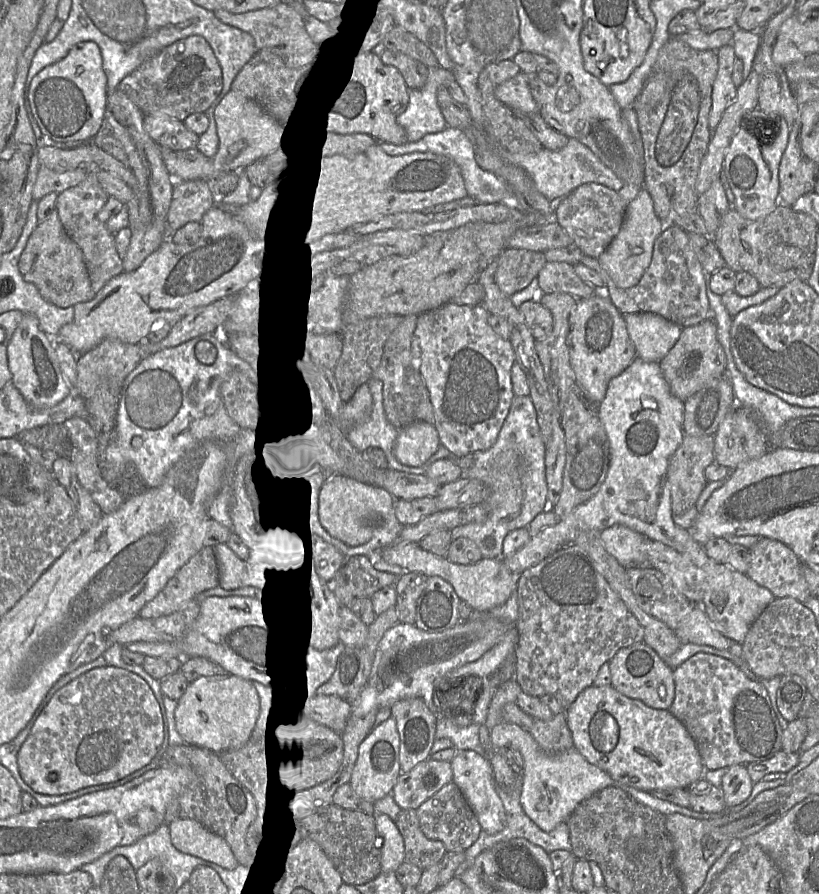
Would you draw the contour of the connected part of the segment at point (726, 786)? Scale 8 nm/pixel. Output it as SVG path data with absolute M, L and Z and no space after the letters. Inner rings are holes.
M746 765L730 766L721 784L727 810L745 801L750 796L753 785Z

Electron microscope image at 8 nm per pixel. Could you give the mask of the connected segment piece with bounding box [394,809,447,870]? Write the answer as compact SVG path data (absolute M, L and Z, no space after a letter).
M402 809L394 822L404 840L405 861L421 870L440 864L447 850L442 842L424 835L420 829L417 809Z

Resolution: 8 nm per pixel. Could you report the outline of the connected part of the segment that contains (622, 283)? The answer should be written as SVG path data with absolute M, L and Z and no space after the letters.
M643 188L638 196L627 204L624 220L618 234L597 258L618 288L627 289L638 284L651 263L654 242L663 232L665 226L666 223L655 213L651 195Z

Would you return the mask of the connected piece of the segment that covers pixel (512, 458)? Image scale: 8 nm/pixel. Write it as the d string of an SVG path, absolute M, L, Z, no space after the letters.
M514 396L509 413L494 445L487 450L472 453L473 465L463 476L477 479L490 488L489 497L483 501L488 517L482 523L468 523L450 530L451 541L463 537L472 540L482 554L482 559L503 558L503 541L513 530L527 528L531 521L548 507L548 487L545 478L545 445L537 422L536 410L530 396Z

